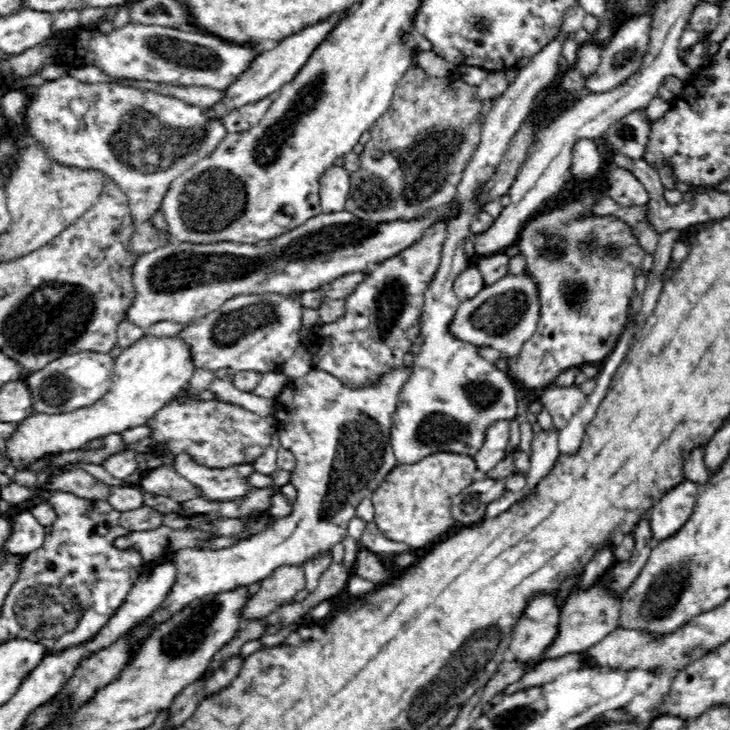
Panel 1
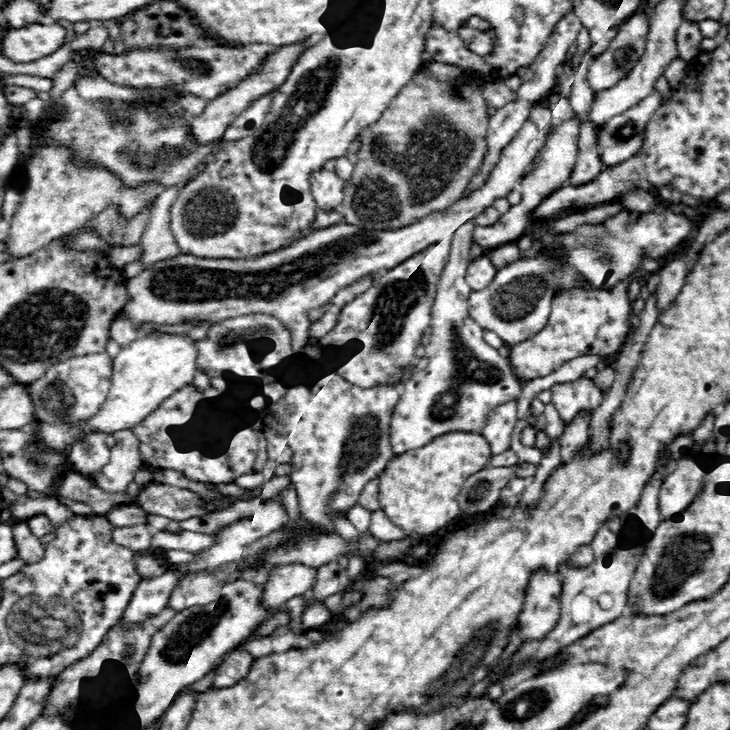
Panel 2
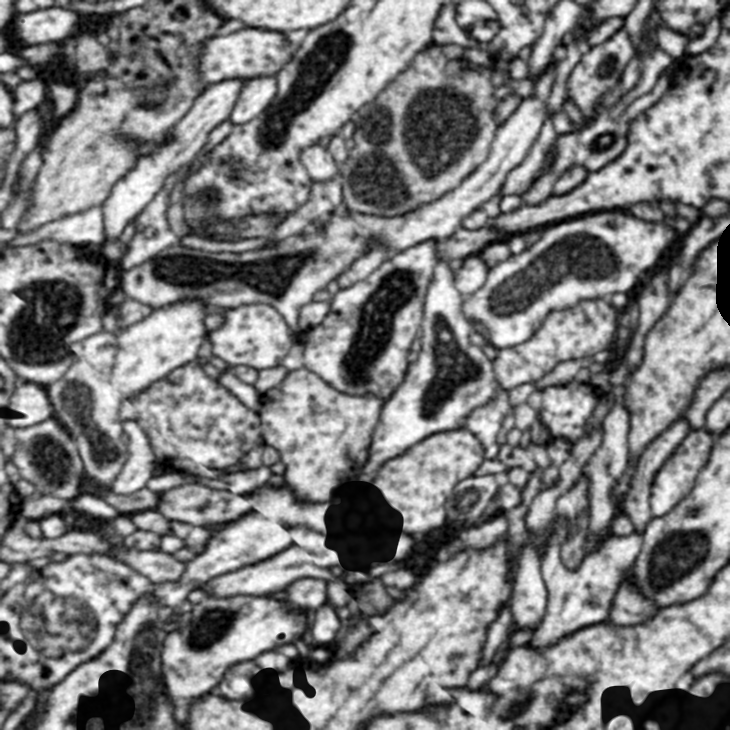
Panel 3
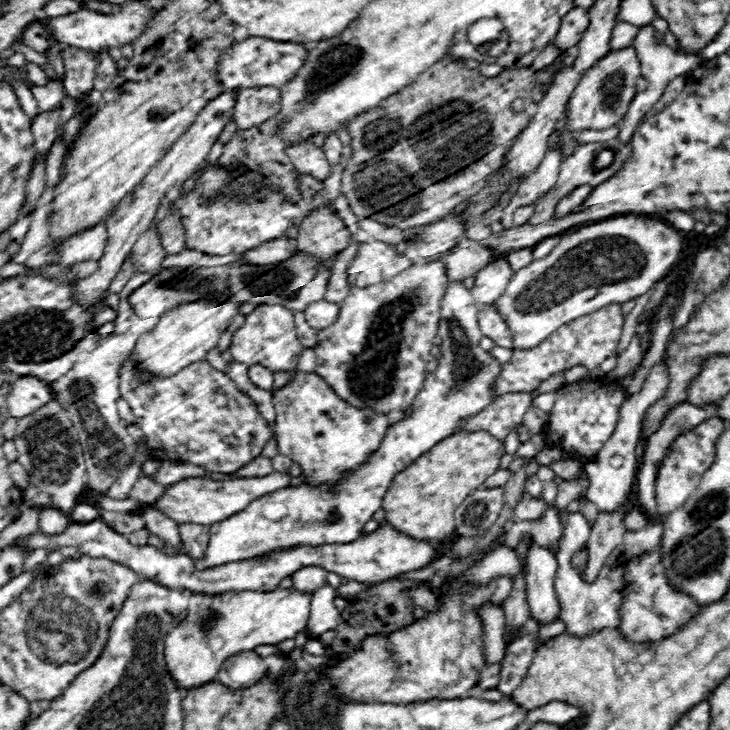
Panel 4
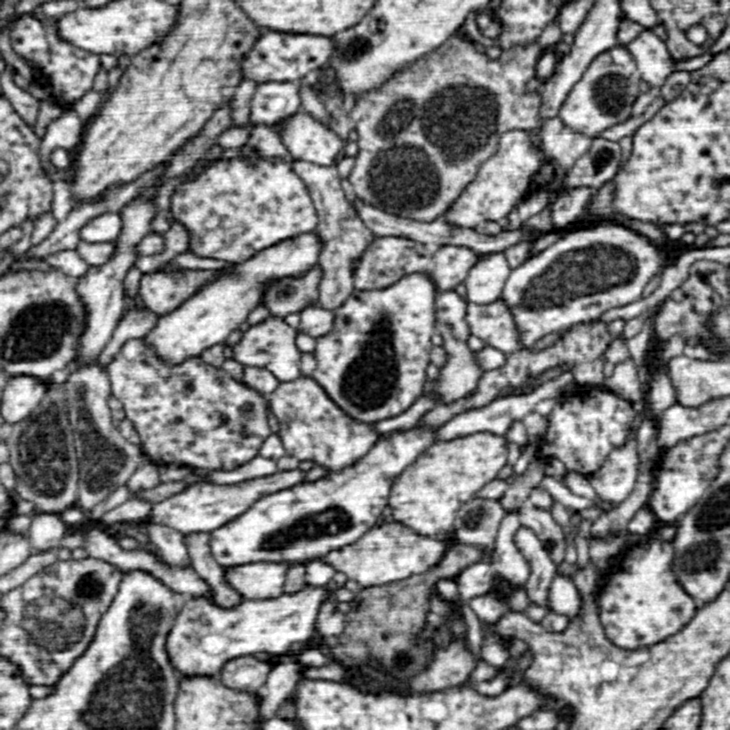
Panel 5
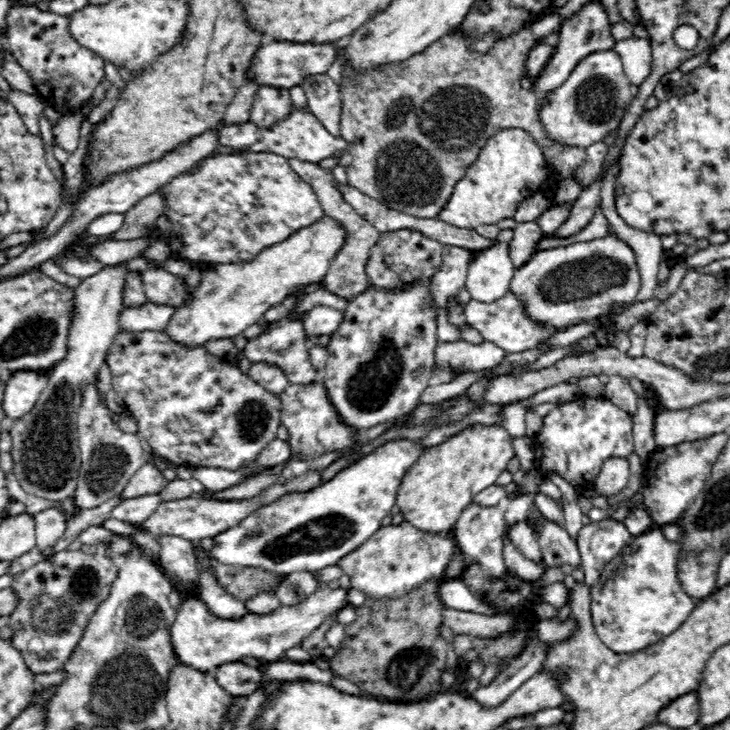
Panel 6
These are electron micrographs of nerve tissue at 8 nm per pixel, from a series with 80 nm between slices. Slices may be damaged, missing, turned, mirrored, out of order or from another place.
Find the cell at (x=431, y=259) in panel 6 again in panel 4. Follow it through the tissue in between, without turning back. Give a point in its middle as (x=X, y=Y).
(x=374, y=260)

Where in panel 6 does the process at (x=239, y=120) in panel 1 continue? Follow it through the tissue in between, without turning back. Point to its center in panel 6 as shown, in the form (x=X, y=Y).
(x=273, y=105)

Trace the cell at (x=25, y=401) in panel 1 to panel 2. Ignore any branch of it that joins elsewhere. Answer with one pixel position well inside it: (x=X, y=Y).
(x=14, y=409)

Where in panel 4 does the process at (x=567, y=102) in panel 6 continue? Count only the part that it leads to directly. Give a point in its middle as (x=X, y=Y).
(x=601, y=102)

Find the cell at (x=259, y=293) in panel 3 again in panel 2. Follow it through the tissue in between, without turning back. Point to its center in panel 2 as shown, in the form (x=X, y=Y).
(x=289, y=283)

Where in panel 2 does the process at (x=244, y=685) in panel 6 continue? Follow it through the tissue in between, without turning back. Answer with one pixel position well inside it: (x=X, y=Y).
(x=236, y=666)

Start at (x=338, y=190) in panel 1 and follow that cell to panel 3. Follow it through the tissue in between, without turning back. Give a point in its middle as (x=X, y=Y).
(x=320, y=165)

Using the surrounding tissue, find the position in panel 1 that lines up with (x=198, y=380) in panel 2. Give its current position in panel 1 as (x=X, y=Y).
(x=204, y=368)

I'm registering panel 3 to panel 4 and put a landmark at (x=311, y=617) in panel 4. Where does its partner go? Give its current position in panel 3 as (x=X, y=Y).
(x=320, y=627)

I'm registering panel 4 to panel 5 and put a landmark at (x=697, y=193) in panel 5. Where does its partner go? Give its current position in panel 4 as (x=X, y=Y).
(x=713, y=187)

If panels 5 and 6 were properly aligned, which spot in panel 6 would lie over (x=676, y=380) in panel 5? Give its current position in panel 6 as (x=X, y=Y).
(x=666, y=390)

